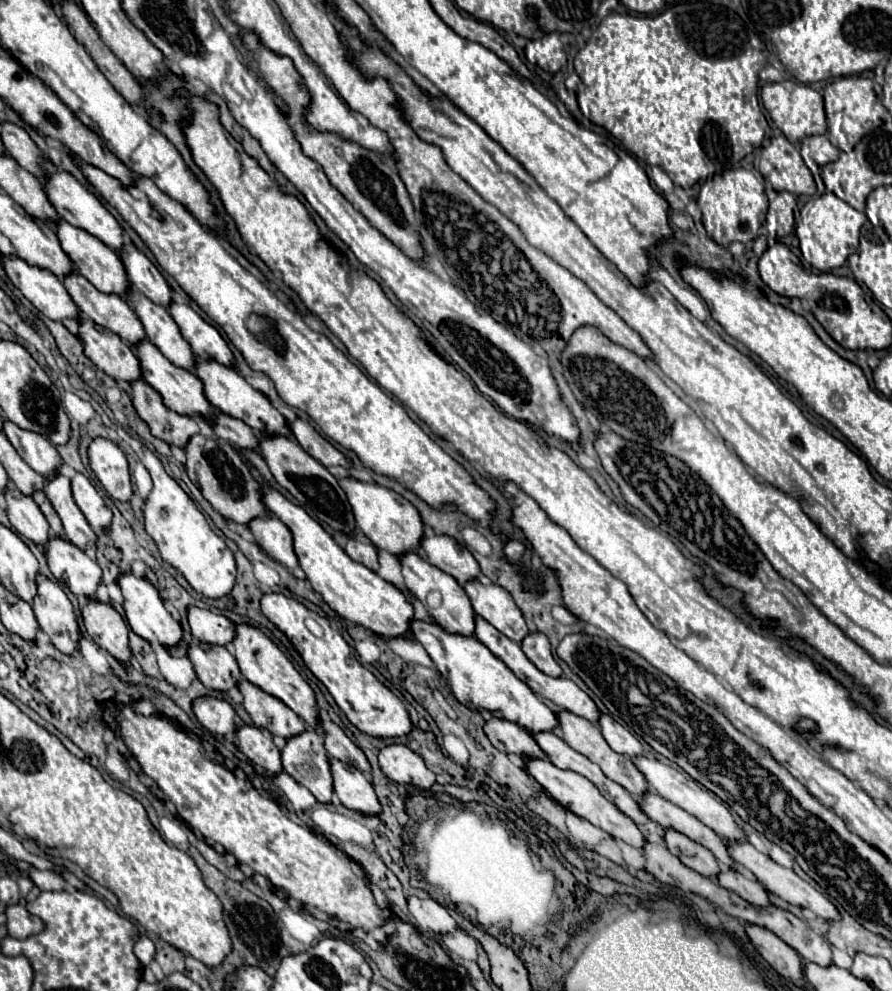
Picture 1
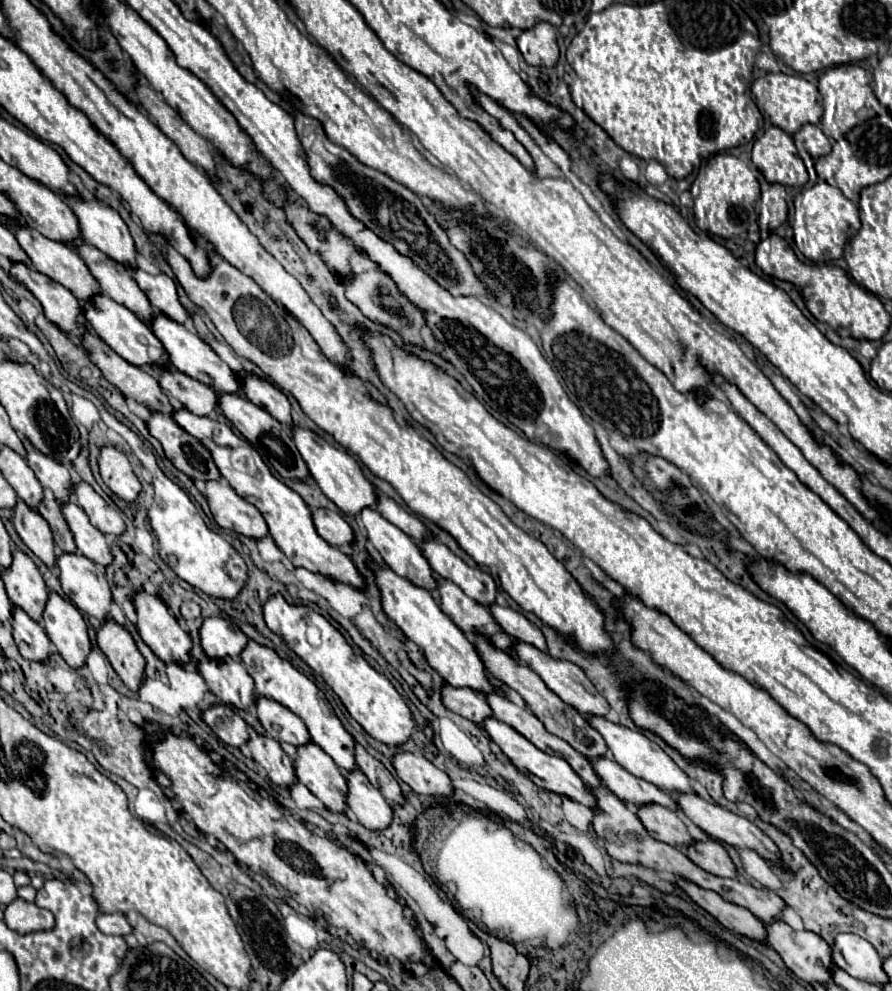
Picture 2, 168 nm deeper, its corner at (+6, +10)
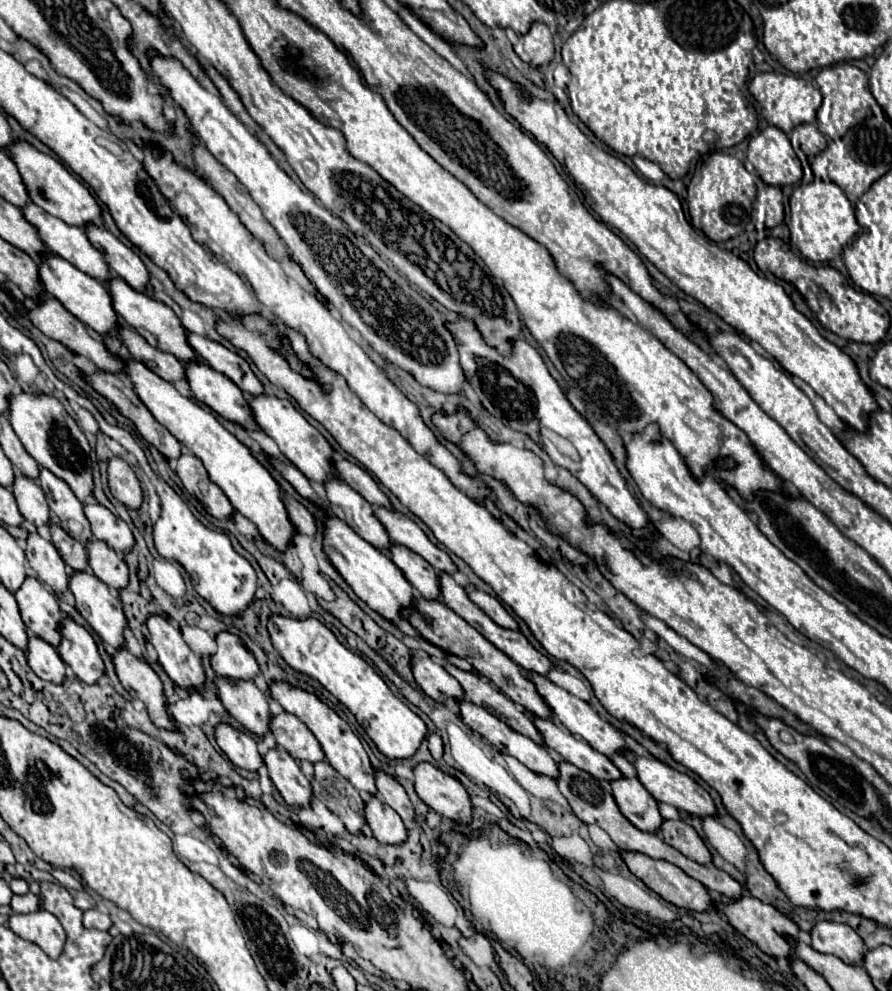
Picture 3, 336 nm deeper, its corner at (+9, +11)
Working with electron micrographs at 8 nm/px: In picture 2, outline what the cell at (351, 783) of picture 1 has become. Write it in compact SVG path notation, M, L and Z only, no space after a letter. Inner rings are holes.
M360 771L348 775L348 807L370 831L386 829L394 817L394 811L382 793Z

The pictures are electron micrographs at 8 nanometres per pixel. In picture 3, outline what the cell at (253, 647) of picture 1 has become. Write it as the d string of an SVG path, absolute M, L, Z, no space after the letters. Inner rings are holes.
M273 680L269 682L269 696L281 704L281 708L289 714L295 714L311 732L313 736L319 740L325 758L329 760L329 764L341 774L345 776L359 792L367 792L367 794L375 794L375 780L373 780L373 768L369 762L369 756L363 748L363 744L359 742L359 738L353 734L353 730L347 726L347 722L343 722L327 704L323 704L315 694L297 688L297 686L289 686L287 682L279 682Z

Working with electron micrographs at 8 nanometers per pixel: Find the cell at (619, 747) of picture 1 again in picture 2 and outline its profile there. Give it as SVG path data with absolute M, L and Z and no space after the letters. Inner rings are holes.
M512 641L512 653L514 657L518 657L522 663L526 663L544 683L550 691L554 691L564 703L572 705L574 709L578 709L580 713L590 713L590 715L606 715L608 713L608 703L604 701L604 697L594 689L594 685L590 683L590 679L586 677L586 673L570 663L570 661L560 661L560 659L552 659L548 653L536 649L534 645L528 645L524 641Z

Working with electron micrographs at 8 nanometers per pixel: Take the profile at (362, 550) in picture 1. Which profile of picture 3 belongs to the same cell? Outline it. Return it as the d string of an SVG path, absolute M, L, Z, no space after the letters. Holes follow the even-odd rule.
M283 496L283 498L285 498L285 508L289 512L289 518L293 520L293 526L297 528L297 532L307 534L307 536L315 536L317 534L315 516L303 504L299 504L295 498L289 498L289 496Z

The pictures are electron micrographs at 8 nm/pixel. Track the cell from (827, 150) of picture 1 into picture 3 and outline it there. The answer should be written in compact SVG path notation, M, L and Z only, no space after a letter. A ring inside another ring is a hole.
M801 124L801 126L795 127L789 138L802 165L803 178L801 183L807 184L813 180L813 172L808 156L815 156L819 152L823 152L827 148L827 140L817 130L817 126L813 126L813 124Z

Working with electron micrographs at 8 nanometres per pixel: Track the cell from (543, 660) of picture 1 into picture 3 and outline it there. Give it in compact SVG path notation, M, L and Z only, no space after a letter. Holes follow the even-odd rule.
M473 590L469 592L469 598L495 622L499 624L501 628L509 628L509 630L519 630L519 624L515 622L515 618L501 606L501 602L493 596L489 596L487 592L481 592L481 590Z

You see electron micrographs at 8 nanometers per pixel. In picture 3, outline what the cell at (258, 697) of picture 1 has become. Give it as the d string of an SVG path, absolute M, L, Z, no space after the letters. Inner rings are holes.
M281 712L271 716L271 732L279 746L283 746L295 760L319 762L323 760L323 750L311 730L293 714Z

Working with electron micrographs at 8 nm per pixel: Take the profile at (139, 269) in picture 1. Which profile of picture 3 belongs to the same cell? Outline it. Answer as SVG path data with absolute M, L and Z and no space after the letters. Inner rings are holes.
M19 142L19 144L11 144L7 148L11 160L17 164L21 178L25 180L25 186L29 190L29 198L31 202L35 202L37 206L41 206L45 212L61 218L63 222L77 226L77 228L87 228L93 222L101 220L101 206L99 202L91 196L91 192L75 180L75 176L71 172L67 172L55 158L39 152L37 148L33 148L27 142Z

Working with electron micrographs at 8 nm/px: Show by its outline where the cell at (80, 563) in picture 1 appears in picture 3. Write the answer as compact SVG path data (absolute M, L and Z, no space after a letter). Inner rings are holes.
M81 570L69 576L69 590L75 598L75 608L99 638L113 648L125 646L123 628L127 626L127 620L123 616L121 602L111 594L111 588L97 580L97 576Z

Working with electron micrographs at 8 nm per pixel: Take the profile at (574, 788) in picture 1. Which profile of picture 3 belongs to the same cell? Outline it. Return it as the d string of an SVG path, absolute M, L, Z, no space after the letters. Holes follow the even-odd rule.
M463 700L463 702L459 702L459 708L461 708L461 720L463 720L473 732L477 732L481 738L485 738L487 742L491 742L493 746L497 746L501 754L507 754L507 756L517 758L521 764L525 764L529 770L533 770L533 772L537 772L537 774L541 774L541 776L549 776L549 778L553 778L553 780L559 778L559 764L551 758L551 754L547 752L547 748L537 746L537 744L535 744L533 740L529 740L527 736L515 732L513 728L509 728L505 722L501 722L497 716L493 716L491 712L487 712L487 710L481 708L481 706L475 706L475 704Z

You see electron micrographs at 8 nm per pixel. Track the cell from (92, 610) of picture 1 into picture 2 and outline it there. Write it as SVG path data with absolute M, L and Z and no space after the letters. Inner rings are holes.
M106 621L98 631L98 647L104 651L114 671L130 691L138 691L144 681L146 659L138 651L132 635L114 621Z

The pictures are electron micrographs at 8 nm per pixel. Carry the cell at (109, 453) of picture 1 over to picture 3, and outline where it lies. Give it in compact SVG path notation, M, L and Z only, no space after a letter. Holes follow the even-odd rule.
M111 458L109 468L107 468L107 476L109 476L109 490L119 502L123 502L127 508L141 506L143 492L141 492L139 480L137 480L133 468L125 460Z

